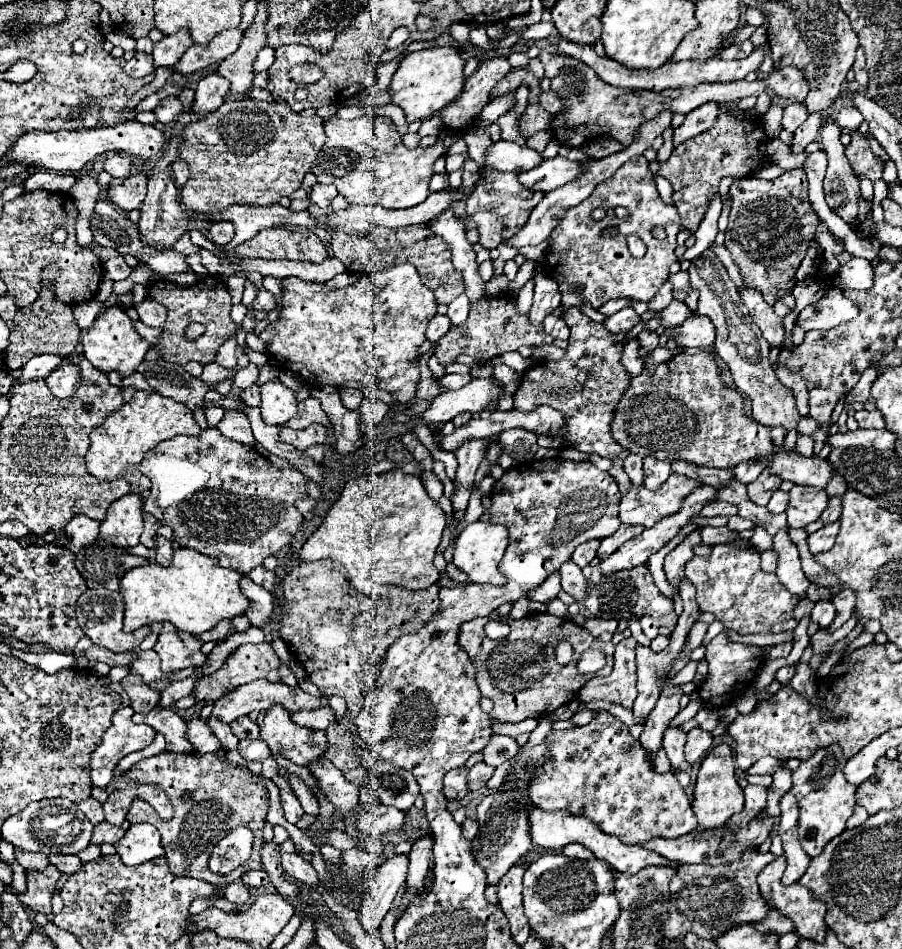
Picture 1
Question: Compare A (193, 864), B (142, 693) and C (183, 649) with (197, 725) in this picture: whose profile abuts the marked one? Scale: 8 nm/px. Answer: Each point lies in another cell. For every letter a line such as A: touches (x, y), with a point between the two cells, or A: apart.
A: touches (203, 753)
B: apart
C: apart

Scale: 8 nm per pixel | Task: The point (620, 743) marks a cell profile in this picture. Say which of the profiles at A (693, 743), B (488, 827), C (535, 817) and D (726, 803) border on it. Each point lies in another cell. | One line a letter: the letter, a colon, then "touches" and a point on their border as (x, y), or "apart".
A: apart
B: touches (531, 773)
C: touches (588, 819)
D: touches (693, 812)

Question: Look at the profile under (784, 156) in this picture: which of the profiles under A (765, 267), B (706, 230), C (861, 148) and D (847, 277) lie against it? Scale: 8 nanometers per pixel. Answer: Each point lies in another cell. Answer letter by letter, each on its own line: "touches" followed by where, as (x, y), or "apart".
A: touches (794, 168)
B: apart
C: apart
D: apart

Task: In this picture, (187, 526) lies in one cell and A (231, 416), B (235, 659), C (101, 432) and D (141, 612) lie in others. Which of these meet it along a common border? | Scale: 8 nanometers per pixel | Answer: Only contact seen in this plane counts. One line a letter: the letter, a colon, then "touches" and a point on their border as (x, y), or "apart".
A: touches (232, 439)
B: apart
C: touches (155, 447)
D: touches (213, 557)

